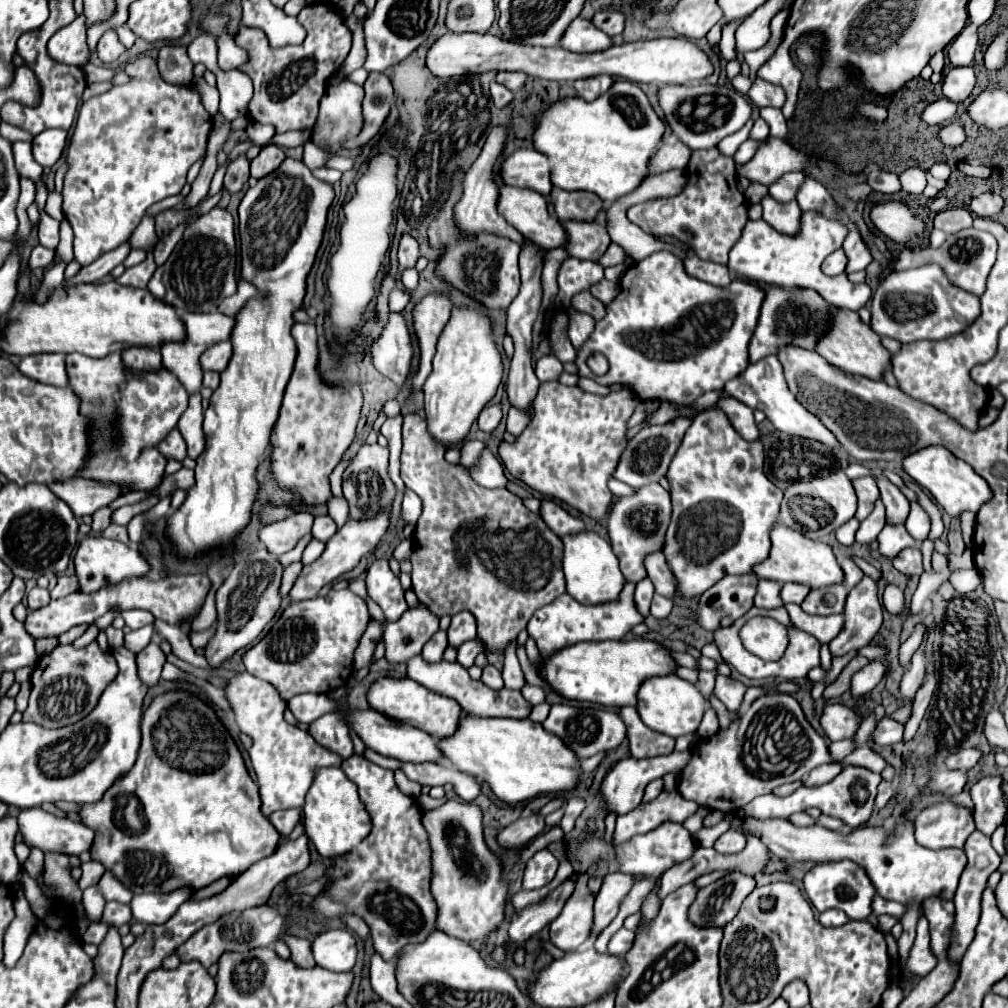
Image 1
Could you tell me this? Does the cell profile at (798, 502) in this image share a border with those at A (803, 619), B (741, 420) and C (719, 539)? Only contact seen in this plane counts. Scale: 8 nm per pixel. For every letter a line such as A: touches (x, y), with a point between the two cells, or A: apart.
A: apart
B: apart
C: touches (779, 505)

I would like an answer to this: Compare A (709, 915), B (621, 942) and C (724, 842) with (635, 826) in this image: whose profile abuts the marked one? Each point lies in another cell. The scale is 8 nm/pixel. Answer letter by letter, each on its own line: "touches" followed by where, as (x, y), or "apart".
A: apart
B: apart
C: apart

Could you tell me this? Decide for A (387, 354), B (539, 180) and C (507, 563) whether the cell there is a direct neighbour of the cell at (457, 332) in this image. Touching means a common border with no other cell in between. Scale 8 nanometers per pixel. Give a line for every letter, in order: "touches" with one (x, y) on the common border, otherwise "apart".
A: apart
B: apart
C: touches (432, 435)

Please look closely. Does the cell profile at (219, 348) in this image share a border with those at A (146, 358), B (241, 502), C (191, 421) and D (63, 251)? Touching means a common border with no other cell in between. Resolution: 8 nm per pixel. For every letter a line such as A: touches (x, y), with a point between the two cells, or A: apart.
A: apart
B: touches (231, 355)
C: apart
D: apart

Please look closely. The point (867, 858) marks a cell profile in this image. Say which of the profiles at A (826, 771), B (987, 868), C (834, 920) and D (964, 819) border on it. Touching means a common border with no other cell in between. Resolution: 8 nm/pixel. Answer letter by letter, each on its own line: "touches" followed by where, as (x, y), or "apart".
A: apart
B: touches (961, 873)
C: apart
D: touches (932, 848)

